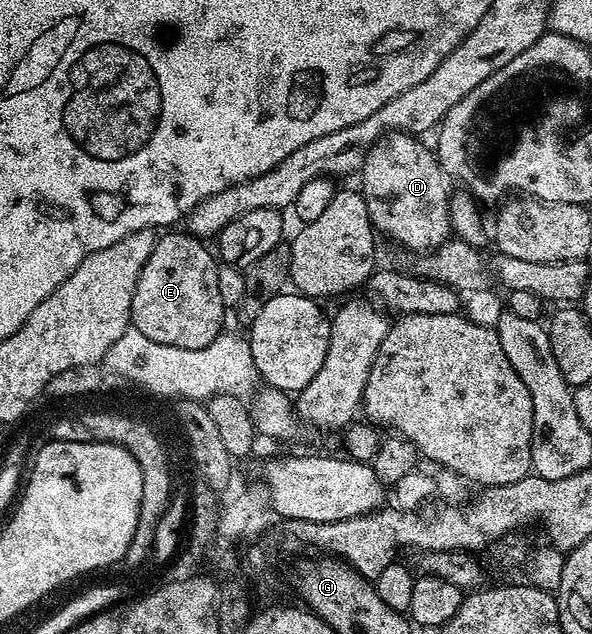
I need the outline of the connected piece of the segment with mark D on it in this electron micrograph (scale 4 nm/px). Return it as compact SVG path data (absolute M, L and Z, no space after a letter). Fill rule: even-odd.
M394 129L382 135L381 138L377 140L376 145L367 153L365 163L361 166L359 178L361 178L362 188L360 187L360 190L364 194L365 204L369 210L369 220L372 221L374 228L376 228L380 234L382 231L382 233L385 234L387 238L394 239L394 241L397 242L399 246L406 247L406 249L409 251L425 251L421 253L429 253L440 247L446 239L450 238L451 228L449 226L449 197L451 191L450 188L445 188L445 183L447 184L447 176L445 172L442 171L440 165L437 164L436 154L434 154L430 148L428 151L428 149L425 148L424 145L421 144L417 139L420 138L418 138L416 134L406 133L401 129Z

